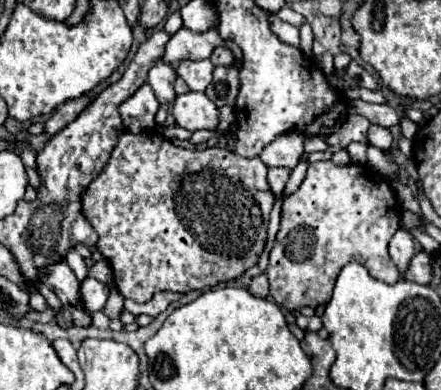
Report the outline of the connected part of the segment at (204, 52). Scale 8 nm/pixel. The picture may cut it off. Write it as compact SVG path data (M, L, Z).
M181 27L167 43L163 59L177 67L183 59L209 59L215 45L227 45L227 49L233 51L236 60L241 60L243 53L233 41L225 41L219 37L217 29L209 29L203 33L193 33L191 29Z

